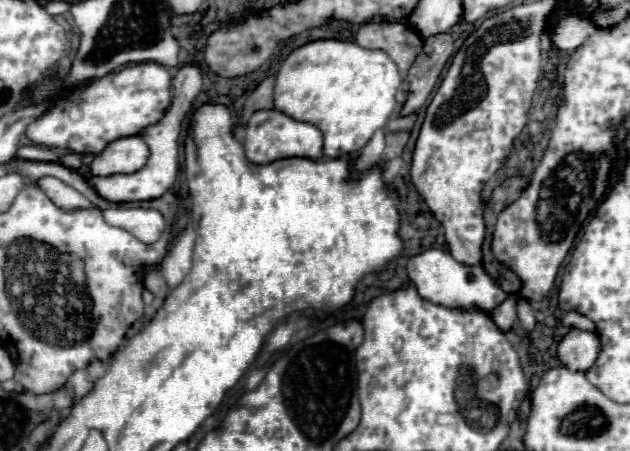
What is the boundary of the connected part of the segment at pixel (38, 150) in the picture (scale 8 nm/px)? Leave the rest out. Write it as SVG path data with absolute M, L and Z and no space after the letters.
M38 145L20 147L18 157L28 159L28 161L54 161L54 153L50 149L46 149L46 147L38 147Z

